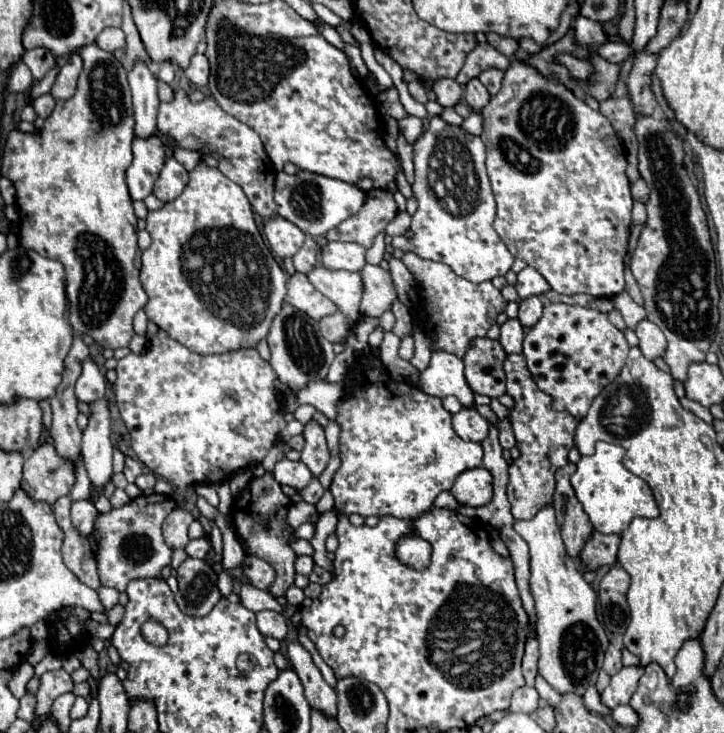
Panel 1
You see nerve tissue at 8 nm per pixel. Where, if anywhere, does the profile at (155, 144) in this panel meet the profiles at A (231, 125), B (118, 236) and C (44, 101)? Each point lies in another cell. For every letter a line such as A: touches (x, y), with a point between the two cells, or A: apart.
A: touches (164, 141)
B: touches (127, 168)
C: apart

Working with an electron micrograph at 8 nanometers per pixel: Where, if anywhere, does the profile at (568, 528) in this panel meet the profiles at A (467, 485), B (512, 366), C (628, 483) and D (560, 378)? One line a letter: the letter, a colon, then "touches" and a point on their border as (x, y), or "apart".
A: apart
B: touches (555, 485)
C: touches (582, 507)
D: apart

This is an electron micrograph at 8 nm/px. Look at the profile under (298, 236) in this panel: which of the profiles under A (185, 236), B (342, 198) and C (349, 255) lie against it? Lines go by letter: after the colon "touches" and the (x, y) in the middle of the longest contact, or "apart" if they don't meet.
A: touches (268, 246)
B: touches (293, 223)
C: apart

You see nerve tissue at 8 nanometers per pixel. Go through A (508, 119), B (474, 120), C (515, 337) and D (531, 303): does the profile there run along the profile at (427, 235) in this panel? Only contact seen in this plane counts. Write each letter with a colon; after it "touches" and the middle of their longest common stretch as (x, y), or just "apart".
A: touches (494, 199)
B: touches (468, 132)
C: apart
D: apart

